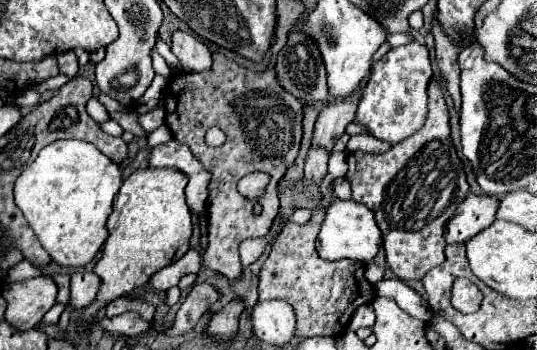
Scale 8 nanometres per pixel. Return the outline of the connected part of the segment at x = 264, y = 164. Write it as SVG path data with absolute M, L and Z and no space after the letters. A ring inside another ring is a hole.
M214 54L214 64L208 72L204 74L176 74L172 76L170 84L164 90L164 110L166 110L166 124L172 130L174 138L188 146L192 154L202 162L202 166L212 174L210 186L208 186L208 248L204 252L204 266L210 270L216 270L220 276L228 280L236 280L242 272L242 264L238 258L238 244L246 238L260 238L266 236L266 232L272 226L274 216L278 214L280 202L278 202L278 192L276 186L280 178L284 176L286 168L296 160L298 150L300 150L300 138L302 138L302 104L280 86L276 79L276 72L270 68L266 72L253 73L252 71L238 66L230 58L222 54ZM218 126L226 134L226 142L220 148L212 148L204 142L204 134L208 128ZM250 172L266 172L270 174L270 182L264 190L264 194L256 200L244 198L238 190L236 184L242 176ZM262 204L262 214L254 216L252 206Z

